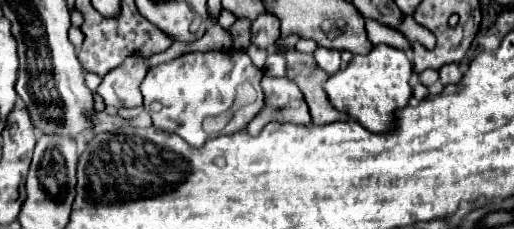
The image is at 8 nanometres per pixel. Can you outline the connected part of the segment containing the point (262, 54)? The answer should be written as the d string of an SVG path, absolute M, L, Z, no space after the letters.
M252 43L246 50L248 56L250 56L252 63L256 68L262 70L267 58L267 51L259 49L254 43Z

